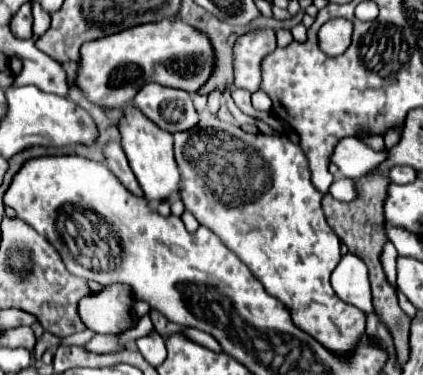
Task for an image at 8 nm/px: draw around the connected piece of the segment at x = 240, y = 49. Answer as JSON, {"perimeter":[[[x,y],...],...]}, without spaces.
{"perimeter":[[[254,28],[234,42],[234,84],[250,92],[258,90],[258,60],[276,48],[272,28]]]}

